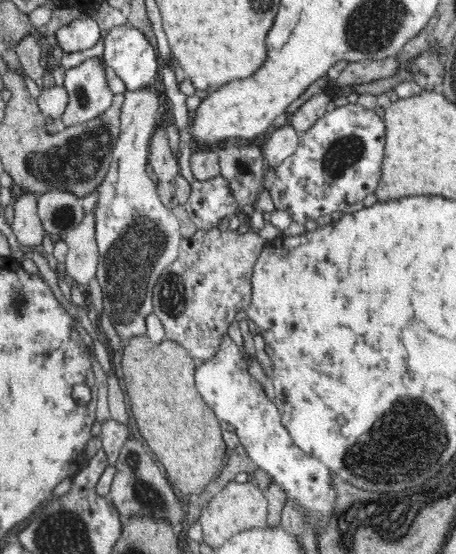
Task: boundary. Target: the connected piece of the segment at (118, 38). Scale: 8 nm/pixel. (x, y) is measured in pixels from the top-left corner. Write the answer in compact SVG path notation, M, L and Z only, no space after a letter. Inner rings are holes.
M128 22L113 27L104 38L103 60L115 70L127 90L142 90L156 79L156 52L146 36Z

